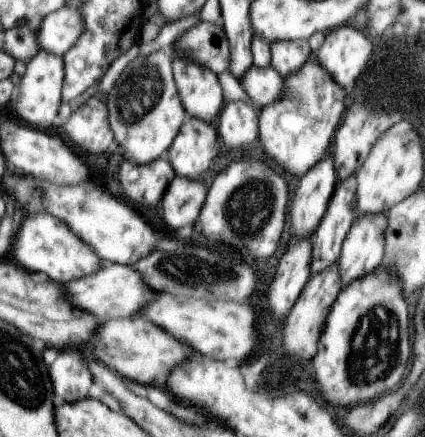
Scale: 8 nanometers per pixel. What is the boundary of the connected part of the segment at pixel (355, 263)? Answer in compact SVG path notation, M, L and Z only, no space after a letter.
M385 213L355 217L336 260L342 287L380 265L385 230Z

